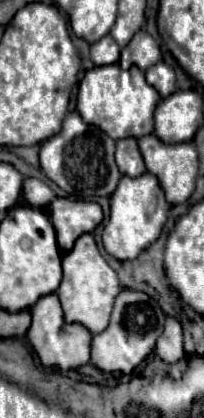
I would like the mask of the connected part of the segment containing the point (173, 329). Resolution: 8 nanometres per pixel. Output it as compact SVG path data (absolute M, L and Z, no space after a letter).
M166 318L164 332L156 342L156 356L160 356L164 362L176 362L186 356L182 346L182 328L176 318Z

